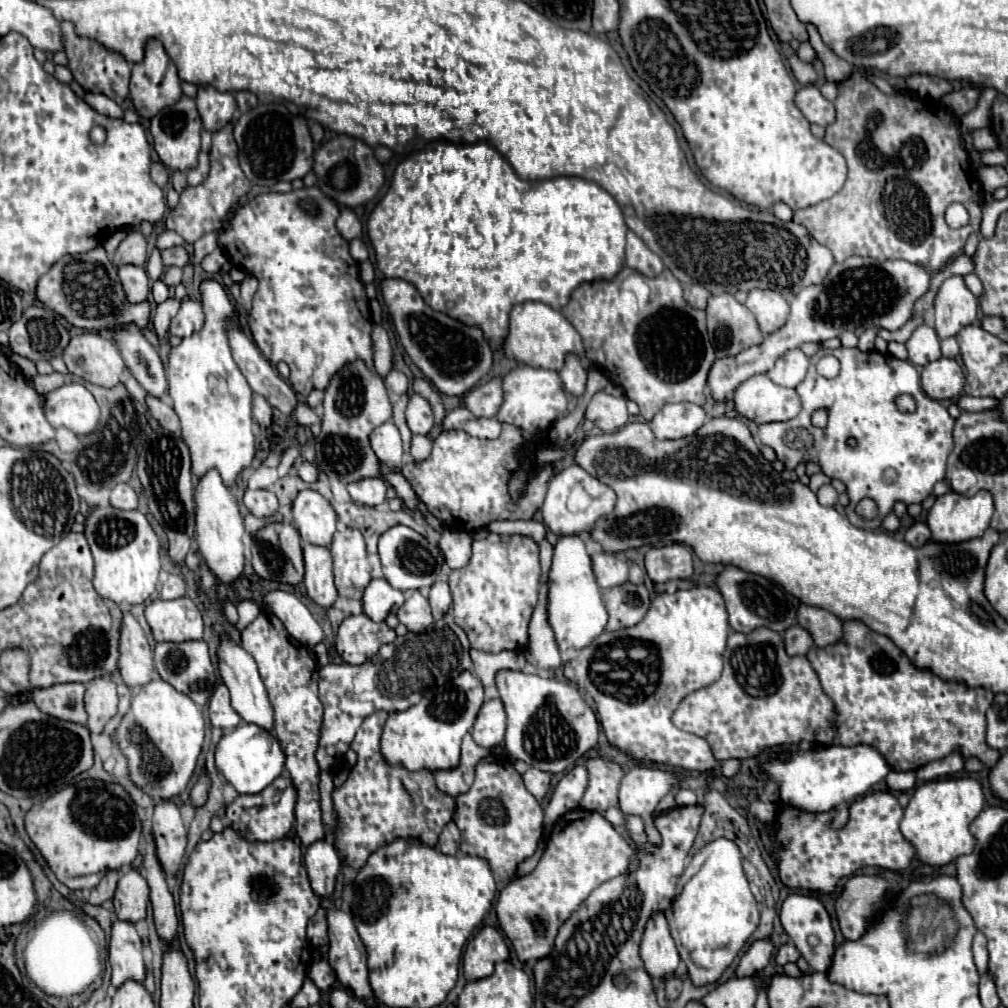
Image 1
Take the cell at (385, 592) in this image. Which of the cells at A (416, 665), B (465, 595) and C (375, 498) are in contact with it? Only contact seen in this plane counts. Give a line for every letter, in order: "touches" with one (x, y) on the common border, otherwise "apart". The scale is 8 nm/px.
A: apart
B: apart
C: apart

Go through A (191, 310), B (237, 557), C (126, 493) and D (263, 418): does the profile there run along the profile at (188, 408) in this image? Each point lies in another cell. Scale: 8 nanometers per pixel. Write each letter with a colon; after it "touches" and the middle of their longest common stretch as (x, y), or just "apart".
A: touches (203, 322)
B: touches (219, 475)
C: apart
D: touches (251, 411)

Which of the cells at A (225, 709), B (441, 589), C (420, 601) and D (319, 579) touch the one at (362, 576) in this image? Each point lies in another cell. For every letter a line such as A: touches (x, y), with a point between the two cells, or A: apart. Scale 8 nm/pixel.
A: apart
B: apart
C: apart
D: touches (333, 573)

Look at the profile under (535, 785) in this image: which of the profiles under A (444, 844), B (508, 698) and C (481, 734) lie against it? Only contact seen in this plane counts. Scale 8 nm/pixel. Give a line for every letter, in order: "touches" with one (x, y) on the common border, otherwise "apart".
A: apart
B: touches (541, 770)
C: apart

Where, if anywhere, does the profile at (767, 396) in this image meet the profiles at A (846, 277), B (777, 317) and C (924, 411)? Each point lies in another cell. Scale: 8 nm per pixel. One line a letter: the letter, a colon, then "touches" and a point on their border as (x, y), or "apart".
A: touches (745, 380)
B: apart
C: touches (792, 417)

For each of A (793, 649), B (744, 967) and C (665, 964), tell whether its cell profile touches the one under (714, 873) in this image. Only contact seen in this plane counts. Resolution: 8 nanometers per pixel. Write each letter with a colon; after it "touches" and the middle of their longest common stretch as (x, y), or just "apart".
A: apart
B: touches (740, 953)
C: touches (675, 945)

